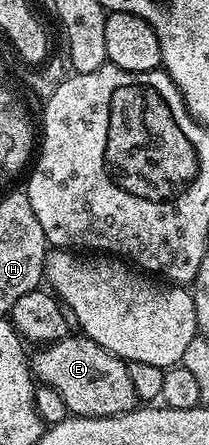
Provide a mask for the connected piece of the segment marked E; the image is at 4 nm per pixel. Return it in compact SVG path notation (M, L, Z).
M68 336L40 345L36 350L39 351L29 358L32 375L42 385L57 388L72 415L81 418L117 417L136 409L137 399L129 381L127 363L108 350L102 350L91 338Z

